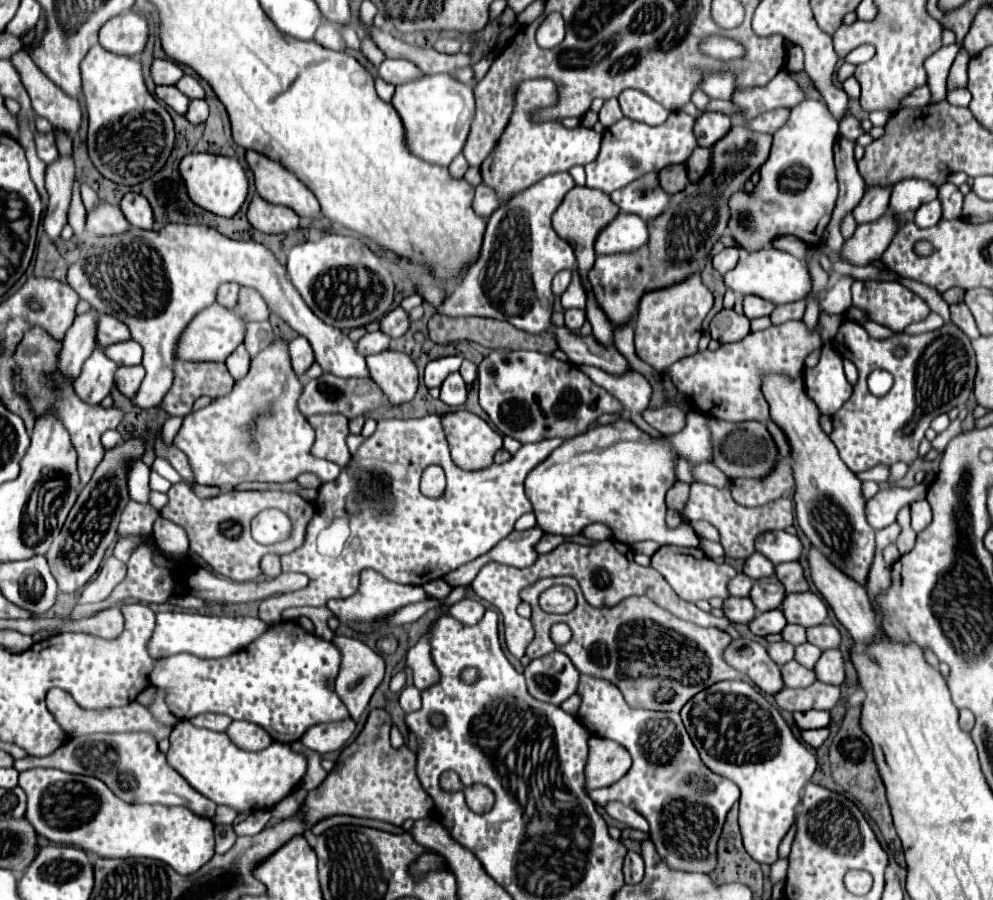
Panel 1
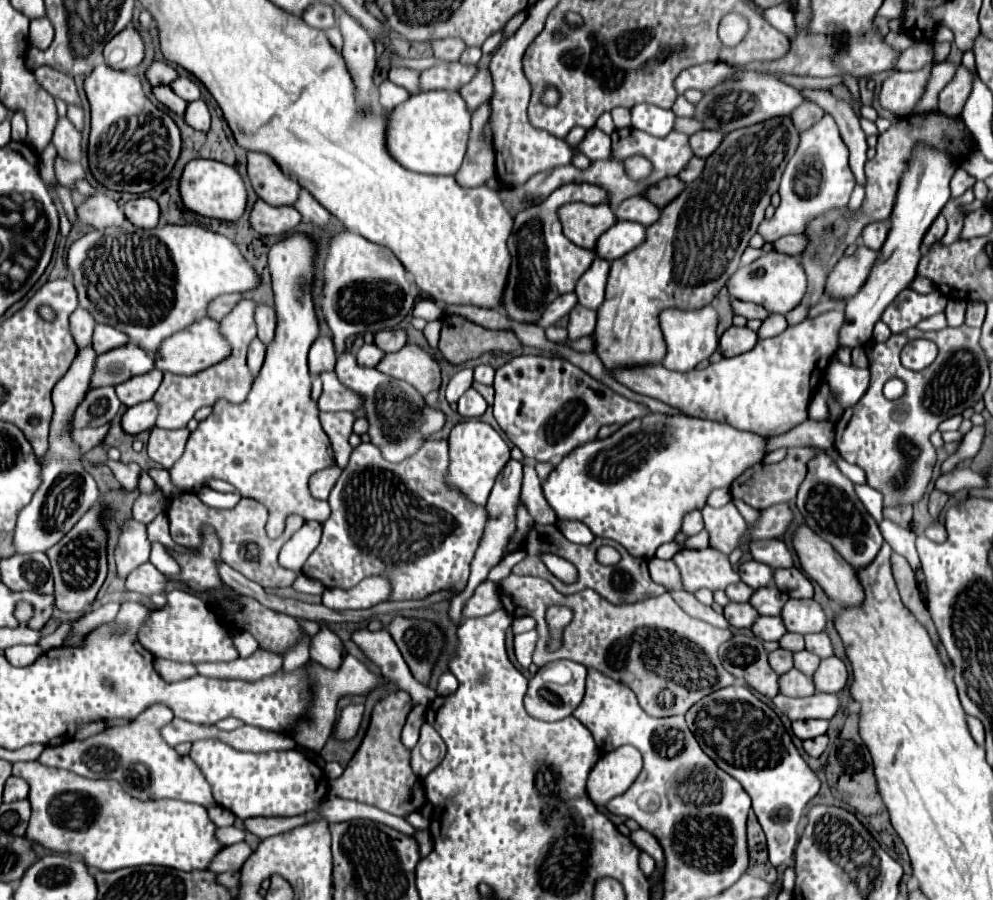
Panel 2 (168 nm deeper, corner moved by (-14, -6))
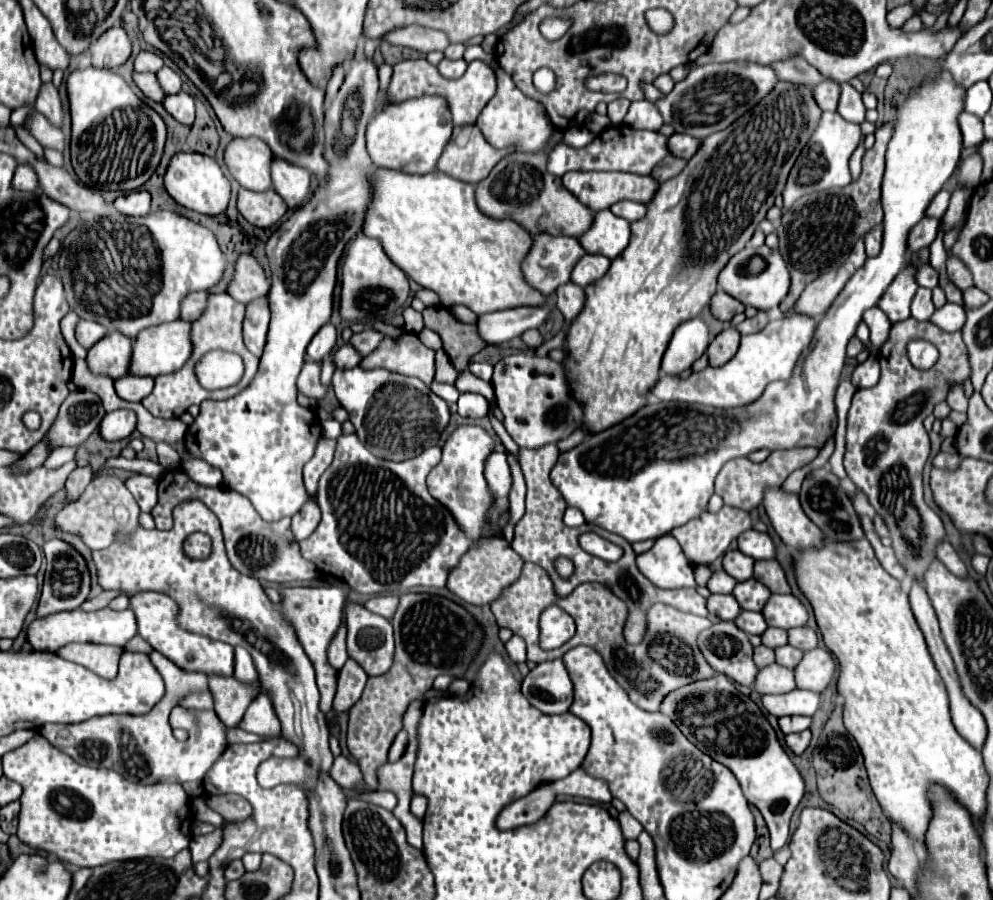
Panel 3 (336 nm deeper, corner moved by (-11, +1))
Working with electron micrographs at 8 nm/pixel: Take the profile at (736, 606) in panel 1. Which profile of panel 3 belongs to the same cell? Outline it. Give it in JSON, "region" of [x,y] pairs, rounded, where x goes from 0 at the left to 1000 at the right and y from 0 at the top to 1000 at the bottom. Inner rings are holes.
{"region":[[[715,660],[711,664],[713,680],[725,689],[739,689],[745,682],[745,673],[739,662],[729,662],[729,660]]]}

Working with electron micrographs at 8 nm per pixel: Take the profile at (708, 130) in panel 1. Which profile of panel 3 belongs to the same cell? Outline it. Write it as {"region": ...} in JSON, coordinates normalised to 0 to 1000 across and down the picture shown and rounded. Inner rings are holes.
{"region":[[[677,149],[673,153],[673,167],[675,167],[675,171],[679,171],[683,176],[689,176],[689,178],[695,178],[701,171],[703,162],[705,162],[705,156],[697,153],[693,149]]]}

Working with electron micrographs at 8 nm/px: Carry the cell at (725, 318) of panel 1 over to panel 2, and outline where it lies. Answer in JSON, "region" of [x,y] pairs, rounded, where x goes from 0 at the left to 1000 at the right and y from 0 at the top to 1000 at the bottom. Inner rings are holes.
{"region":[[[734,363],[724,379],[724,388],[728,392],[728,397],[740,397],[746,394],[750,390],[756,390],[762,383],[764,374],[760,368],[756,368],[754,363]]]}

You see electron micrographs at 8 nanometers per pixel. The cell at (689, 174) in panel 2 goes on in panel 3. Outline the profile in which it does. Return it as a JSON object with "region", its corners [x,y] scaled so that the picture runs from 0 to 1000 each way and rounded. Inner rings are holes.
{"region":[[[673,171],[673,176],[669,176],[669,180],[665,180],[665,184],[661,184],[661,189],[657,189],[655,196],[663,202],[671,202],[671,200],[679,198],[681,193],[685,193],[689,184],[691,184],[691,178]]]}

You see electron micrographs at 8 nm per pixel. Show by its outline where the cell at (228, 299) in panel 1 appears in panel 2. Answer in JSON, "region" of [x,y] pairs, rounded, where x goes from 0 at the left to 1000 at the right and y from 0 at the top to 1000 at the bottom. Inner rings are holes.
{"region":[[[233,326],[233,328],[225,328],[225,330],[219,330],[217,334],[212,334],[210,339],[210,352],[217,354],[217,357],[223,357],[225,352],[229,352],[229,348],[233,348],[233,343],[241,337],[243,328],[241,326]]]}

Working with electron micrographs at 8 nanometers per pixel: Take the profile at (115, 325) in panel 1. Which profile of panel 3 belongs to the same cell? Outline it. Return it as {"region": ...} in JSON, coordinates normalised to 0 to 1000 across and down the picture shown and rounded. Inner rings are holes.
{"region":[[[81,356],[77,362],[77,378],[81,380],[81,384],[85,384],[87,389],[93,387],[101,376],[105,376],[109,367],[105,362],[101,362],[99,358],[91,358],[91,356]]]}

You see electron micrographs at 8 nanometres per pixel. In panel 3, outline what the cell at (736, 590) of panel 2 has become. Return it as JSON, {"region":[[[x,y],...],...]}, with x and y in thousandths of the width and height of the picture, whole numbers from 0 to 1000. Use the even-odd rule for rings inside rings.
{"region":[[[721,633],[711,649],[711,653],[721,660],[735,660],[739,651],[741,651],[741,644],[737,640],[729,638],[729,633]]]}

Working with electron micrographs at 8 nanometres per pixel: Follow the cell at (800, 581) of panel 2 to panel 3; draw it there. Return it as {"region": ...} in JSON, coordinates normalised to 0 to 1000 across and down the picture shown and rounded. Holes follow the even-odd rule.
{"region":[[[765,622],[759,627],[759,642],[773,651],[777,660],[796,660],[792,640],[781,622]]]}

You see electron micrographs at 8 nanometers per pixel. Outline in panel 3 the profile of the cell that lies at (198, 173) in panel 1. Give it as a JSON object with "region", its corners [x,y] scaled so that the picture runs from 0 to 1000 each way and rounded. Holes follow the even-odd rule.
{"region":[[[179,169],[173,173],[165,193],[165,209],[177,222],[177,227],[211,240],[224,238],[232,222],[232,202],[224,193],[218,178],[195,169]]]}

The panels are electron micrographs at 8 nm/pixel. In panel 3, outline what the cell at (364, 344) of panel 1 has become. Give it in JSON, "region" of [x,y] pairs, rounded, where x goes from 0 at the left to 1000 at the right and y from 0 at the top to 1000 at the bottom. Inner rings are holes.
{"region":[[[346,382],[346,384],[342,384],[342,389],[336,391],[336,407],[338,407],[338,409],[350,411],[350,409],[361,407],[363,400],[365,400],[363,393],[361,393],[352,382]]]}

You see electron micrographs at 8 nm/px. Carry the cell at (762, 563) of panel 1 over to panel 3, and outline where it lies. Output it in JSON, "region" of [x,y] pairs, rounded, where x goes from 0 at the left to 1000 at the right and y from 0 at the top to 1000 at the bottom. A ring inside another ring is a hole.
{"region":[[[733,611],[729,616],[727,629],[743,647],[749,647],[749,644],[757,642],[757,636],[759,636],[759,622],[753,620],[753,618],[749,618],[749,616],[745,616],[743,611]]]}

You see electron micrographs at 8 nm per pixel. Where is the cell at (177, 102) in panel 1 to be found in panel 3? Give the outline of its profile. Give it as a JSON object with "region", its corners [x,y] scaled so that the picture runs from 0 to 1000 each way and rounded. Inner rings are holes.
{"region":[[[135,80],[133,82],[133,89],[135,93],[143,100],[143,104],[155,113],[163,113],[163,109],[167,107],[163,100],[161,100],[161,93],[157,89],[157,82],[141,82],[141,80]]]}

